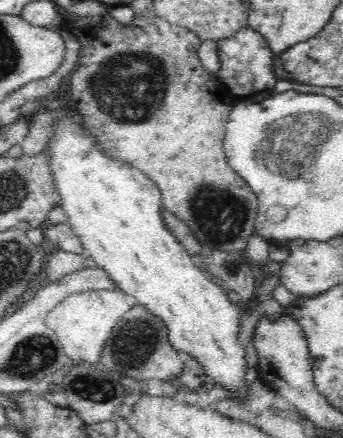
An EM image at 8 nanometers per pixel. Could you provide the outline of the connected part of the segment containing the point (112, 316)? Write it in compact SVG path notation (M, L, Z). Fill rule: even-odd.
M121 290L84 291L60 301L59 305L46 315L46 325L58 338L65 354L75 363L99 363L111 332L131 309L127 294Z

